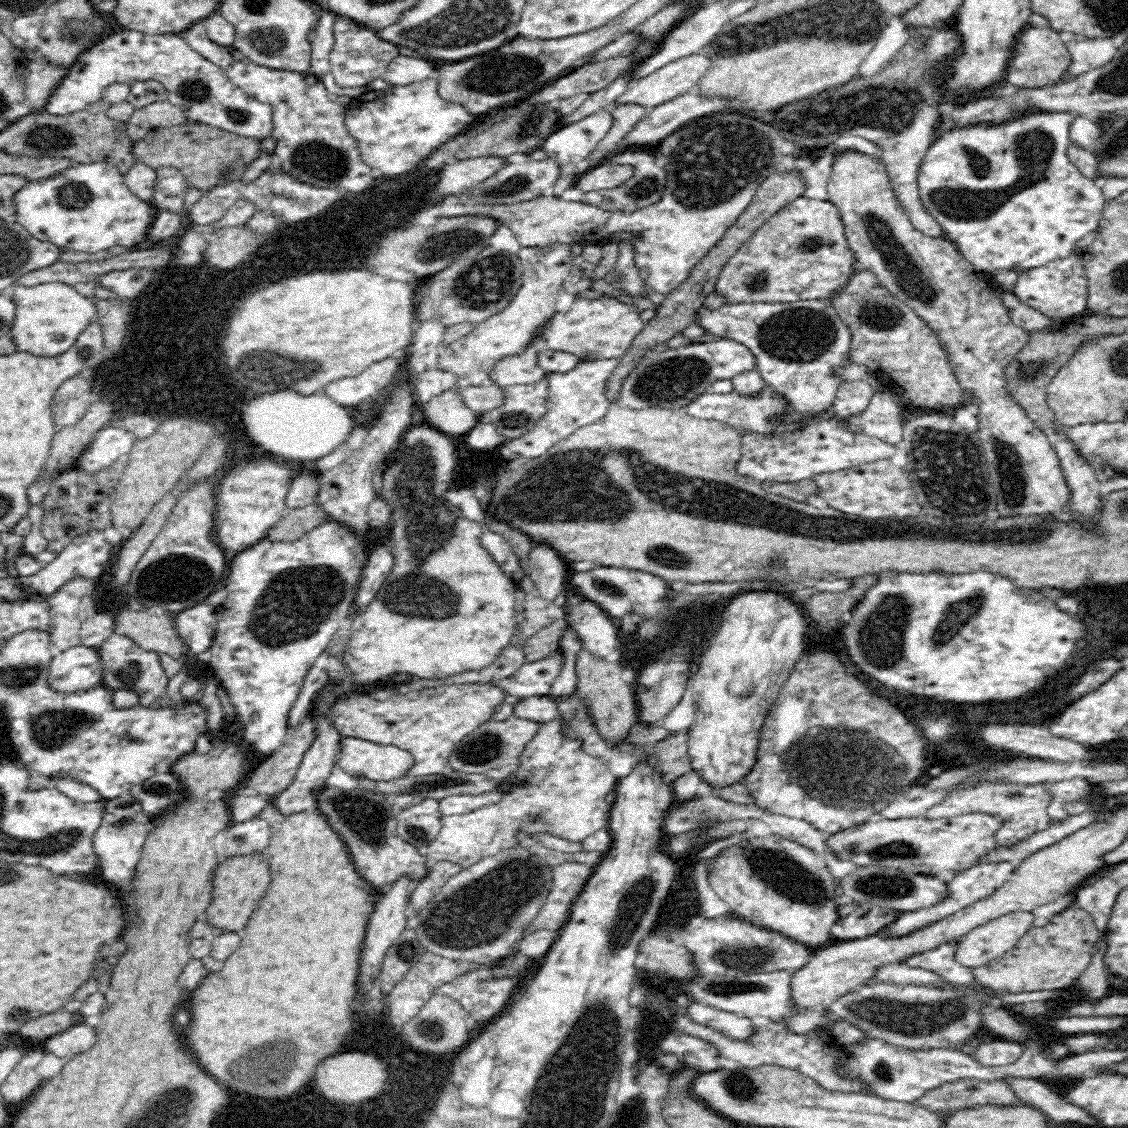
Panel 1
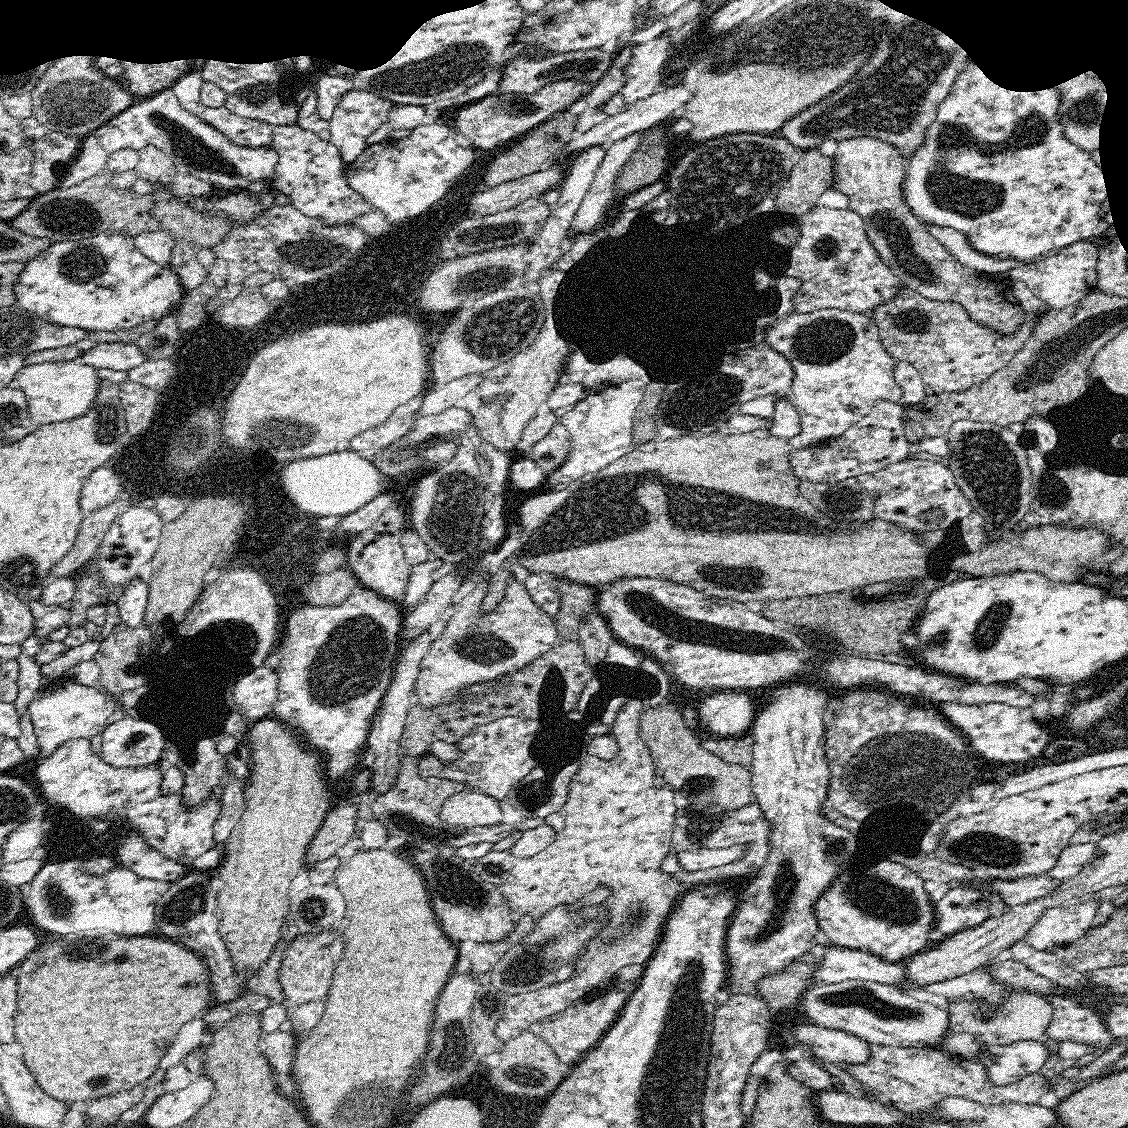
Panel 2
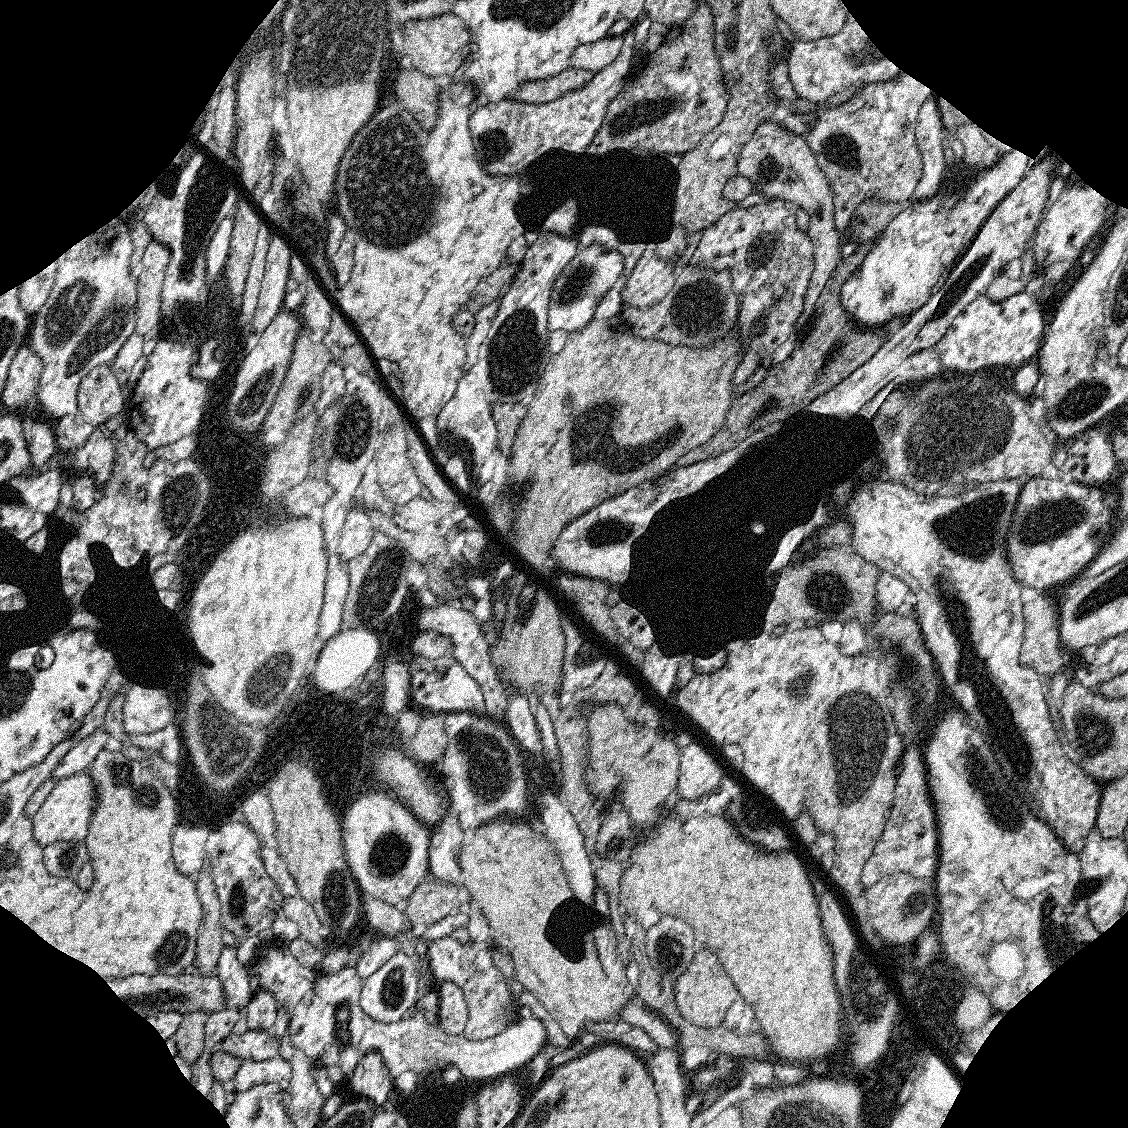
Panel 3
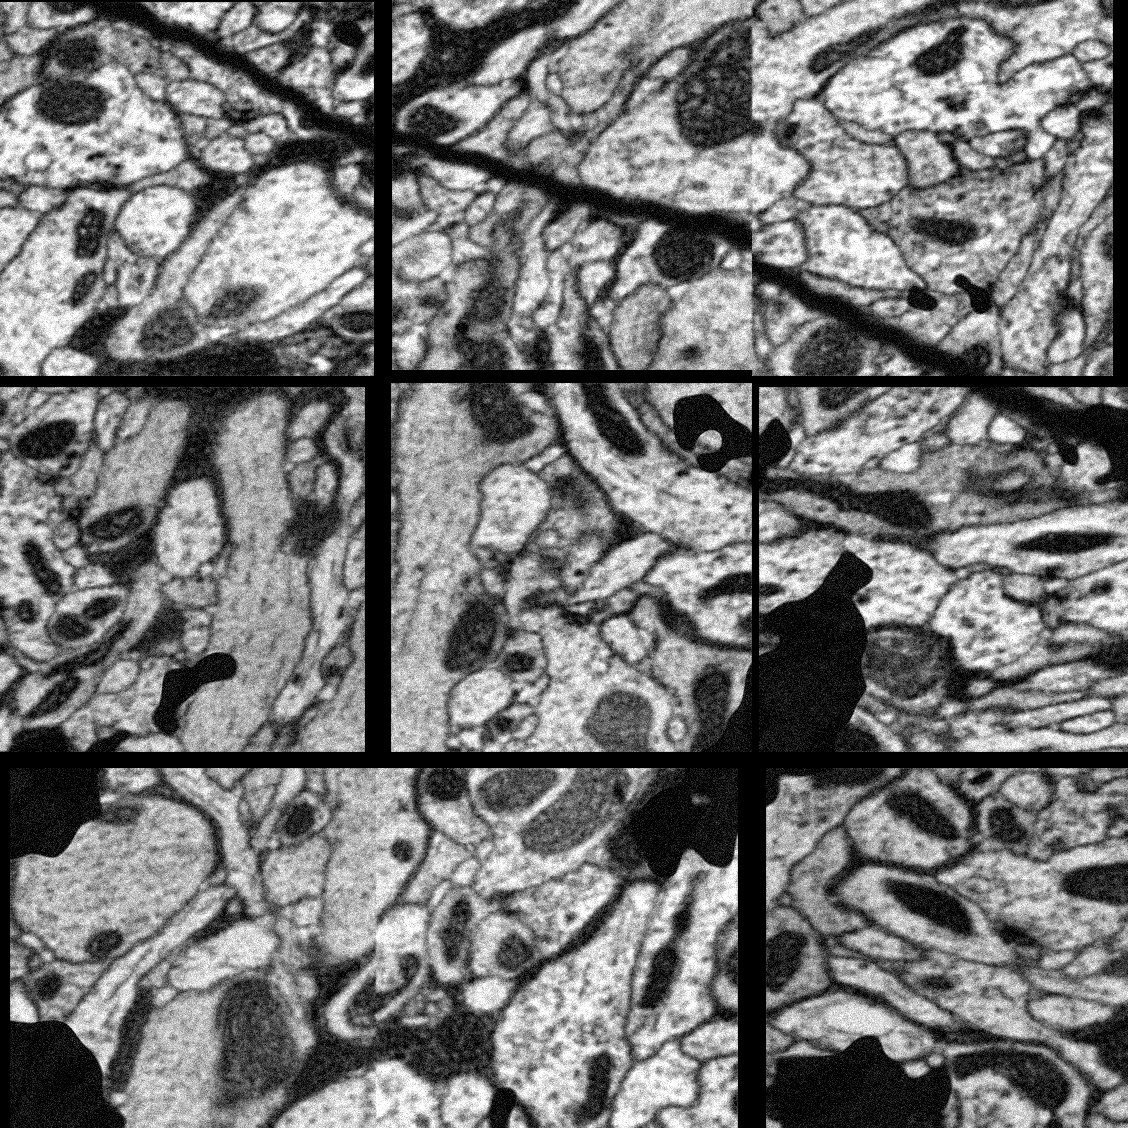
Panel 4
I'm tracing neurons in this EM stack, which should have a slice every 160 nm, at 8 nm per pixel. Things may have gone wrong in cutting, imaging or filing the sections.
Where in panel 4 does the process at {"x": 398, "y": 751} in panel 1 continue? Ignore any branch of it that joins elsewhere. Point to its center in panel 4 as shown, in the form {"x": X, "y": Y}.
{"x": 480, "y": 698}

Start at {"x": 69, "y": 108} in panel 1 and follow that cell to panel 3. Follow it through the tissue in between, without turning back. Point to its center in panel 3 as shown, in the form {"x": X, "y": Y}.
{"x": 4, "y": 519}

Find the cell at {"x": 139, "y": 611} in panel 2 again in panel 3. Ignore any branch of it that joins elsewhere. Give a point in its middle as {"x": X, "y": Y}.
{"x": 277, "y": 867}

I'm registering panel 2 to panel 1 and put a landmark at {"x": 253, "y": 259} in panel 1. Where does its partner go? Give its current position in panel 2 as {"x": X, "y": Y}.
{"x": 268, "y": 317}

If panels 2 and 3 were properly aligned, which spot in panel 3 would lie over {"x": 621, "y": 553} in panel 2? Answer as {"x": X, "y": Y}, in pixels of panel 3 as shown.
{"x": 565, "y": 515}

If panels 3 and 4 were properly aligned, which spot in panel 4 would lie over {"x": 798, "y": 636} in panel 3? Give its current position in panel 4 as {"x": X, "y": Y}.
{"x": 652, "y": 676}

